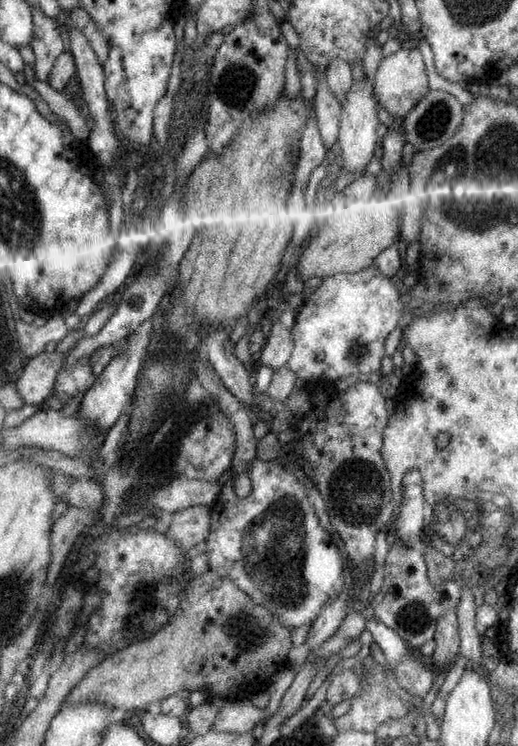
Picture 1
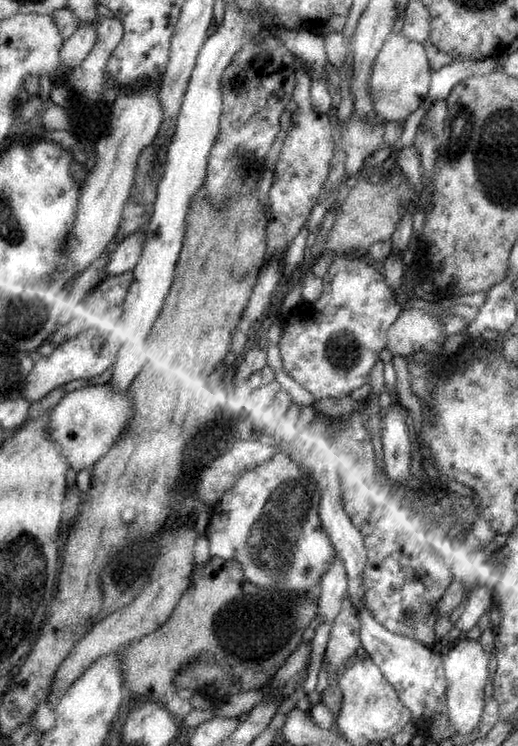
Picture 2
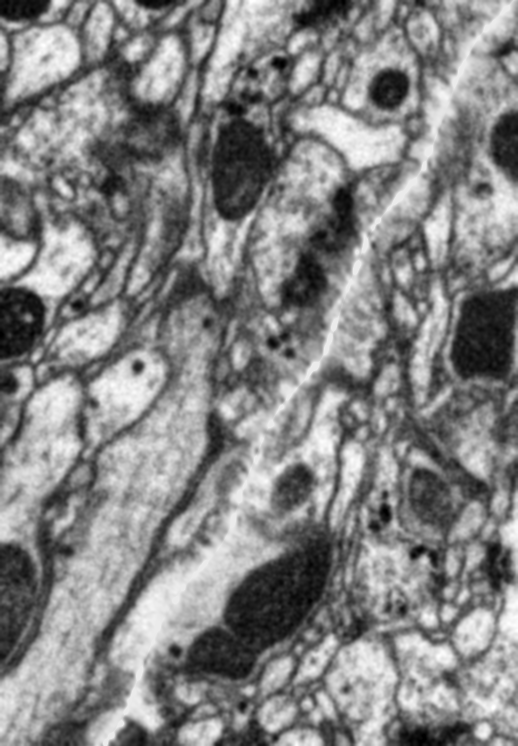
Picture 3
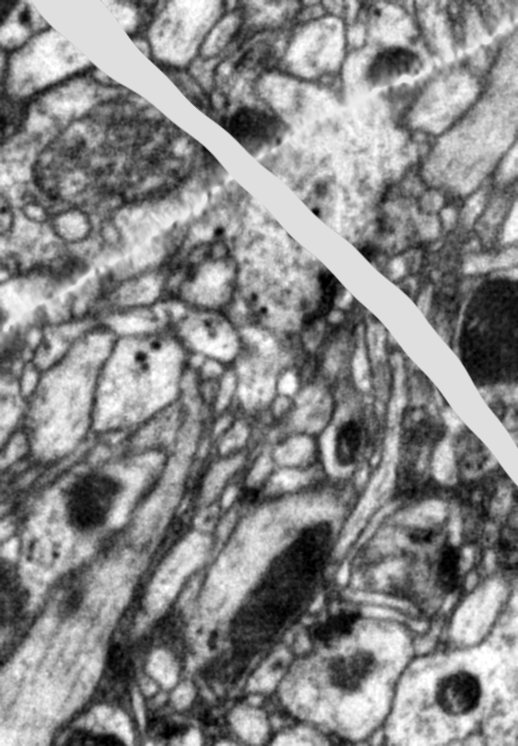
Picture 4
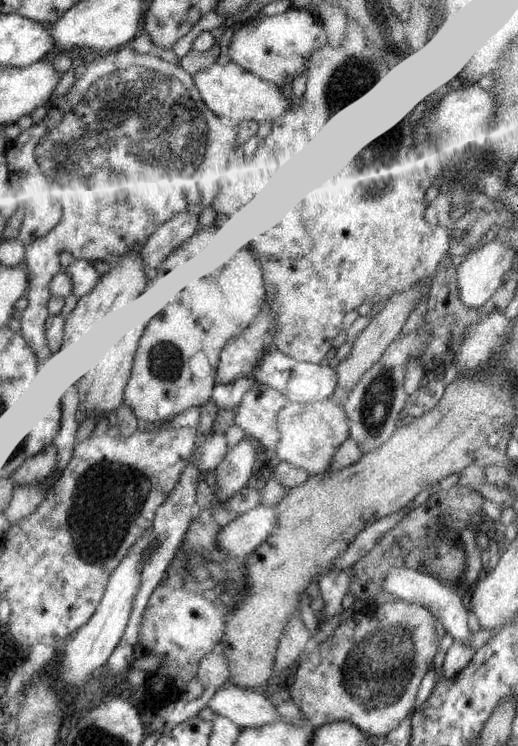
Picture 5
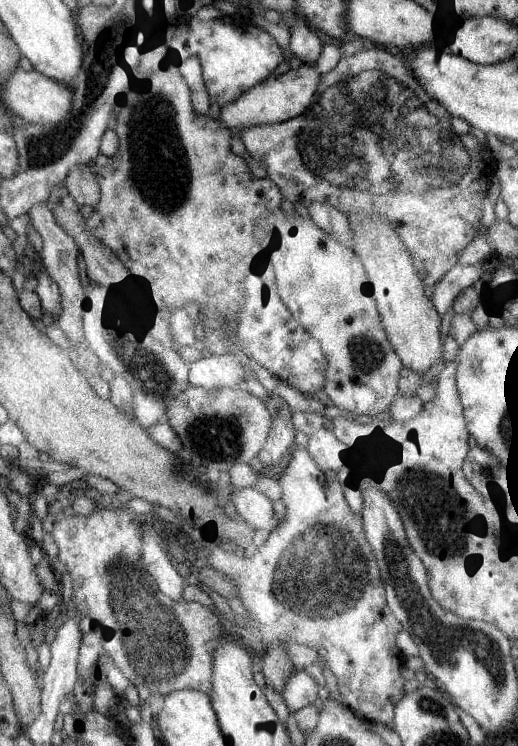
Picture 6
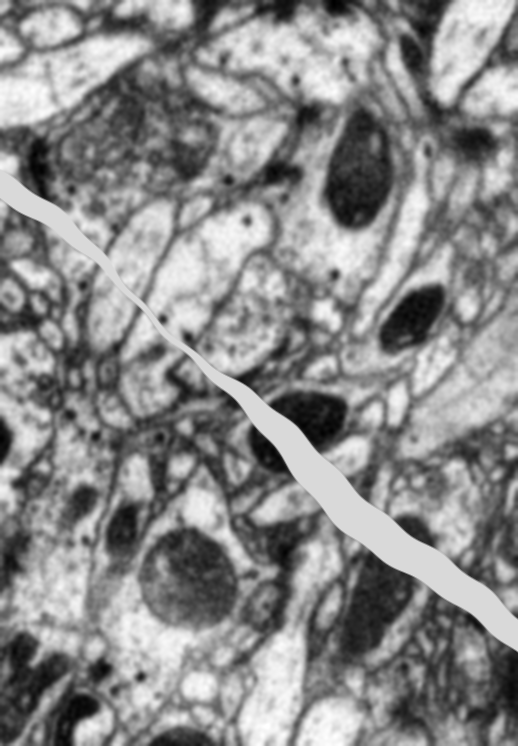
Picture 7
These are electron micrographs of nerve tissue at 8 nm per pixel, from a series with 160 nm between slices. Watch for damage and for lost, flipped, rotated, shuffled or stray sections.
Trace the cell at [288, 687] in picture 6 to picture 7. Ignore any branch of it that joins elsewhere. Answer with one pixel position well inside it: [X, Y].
[198, 687]

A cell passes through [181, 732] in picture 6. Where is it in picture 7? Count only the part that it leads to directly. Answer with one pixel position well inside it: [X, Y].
[333, 723]

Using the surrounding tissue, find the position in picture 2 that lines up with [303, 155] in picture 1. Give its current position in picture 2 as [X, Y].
[307, 151]

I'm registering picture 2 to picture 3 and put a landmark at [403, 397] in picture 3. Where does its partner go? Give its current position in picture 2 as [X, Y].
[396, 400]

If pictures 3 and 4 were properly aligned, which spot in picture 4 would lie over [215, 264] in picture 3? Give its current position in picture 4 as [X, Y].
[213, 264]

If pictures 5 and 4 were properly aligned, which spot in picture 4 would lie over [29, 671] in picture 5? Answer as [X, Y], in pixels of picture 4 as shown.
[11, 668]

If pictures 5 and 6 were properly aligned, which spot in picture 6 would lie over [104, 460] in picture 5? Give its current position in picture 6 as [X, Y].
[426, 453]

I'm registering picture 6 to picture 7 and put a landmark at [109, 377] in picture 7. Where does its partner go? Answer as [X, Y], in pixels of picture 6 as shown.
[404, 371]

